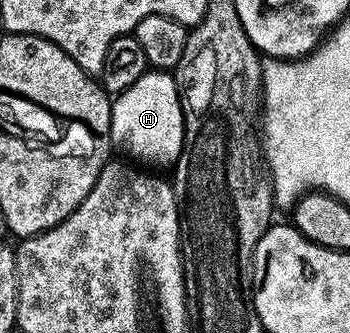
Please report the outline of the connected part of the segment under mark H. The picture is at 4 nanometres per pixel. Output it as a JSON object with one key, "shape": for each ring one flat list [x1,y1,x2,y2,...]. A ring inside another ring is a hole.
{"shape":[[150,70,131,90,113,100,113,143,138,165,153,170,176,166,185,145,185,115,177,81,170,73]]}

